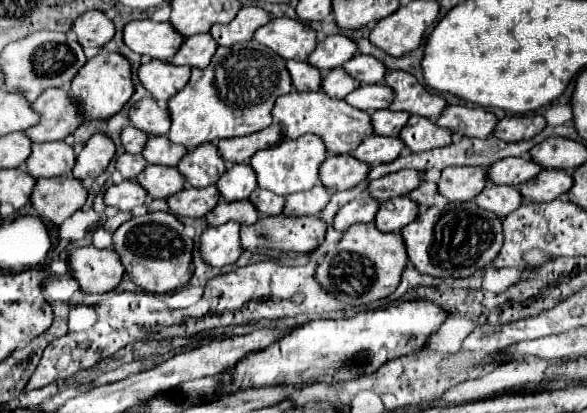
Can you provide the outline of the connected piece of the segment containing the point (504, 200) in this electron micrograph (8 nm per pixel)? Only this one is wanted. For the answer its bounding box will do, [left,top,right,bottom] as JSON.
[475,182,523,218]

